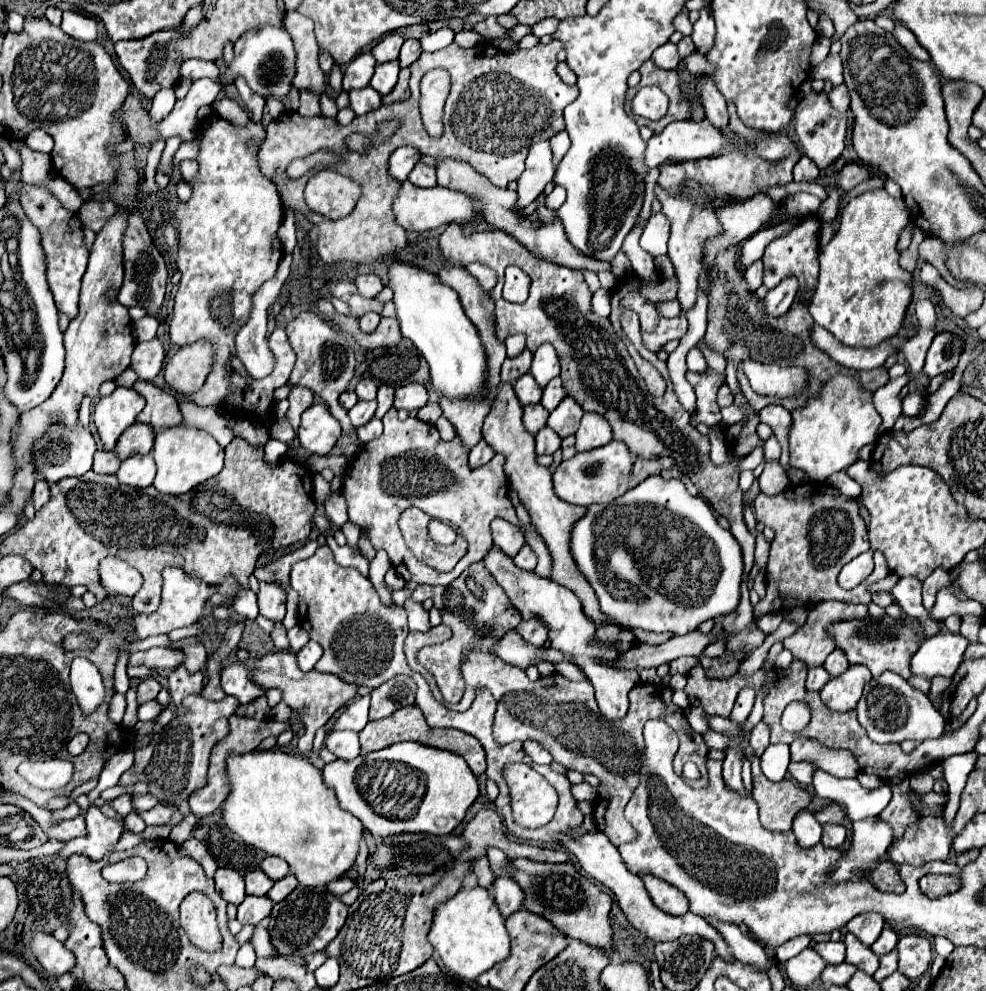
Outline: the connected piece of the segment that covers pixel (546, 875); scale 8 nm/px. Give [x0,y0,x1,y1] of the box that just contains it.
[508,859,614,955]

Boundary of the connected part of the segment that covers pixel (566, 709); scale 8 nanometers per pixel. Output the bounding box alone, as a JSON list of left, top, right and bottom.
[404,625,708,847]

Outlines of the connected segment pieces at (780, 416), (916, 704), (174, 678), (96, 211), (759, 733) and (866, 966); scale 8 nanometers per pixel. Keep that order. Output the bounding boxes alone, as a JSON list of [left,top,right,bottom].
[[758,405,792,469],[856,671,946,743],[168,665,204,705],[78,201,118,231],[750,723,770,755],[844,933,878,975]]

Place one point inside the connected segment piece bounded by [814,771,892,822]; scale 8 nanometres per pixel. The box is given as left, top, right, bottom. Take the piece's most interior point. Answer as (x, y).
(858, 802)

